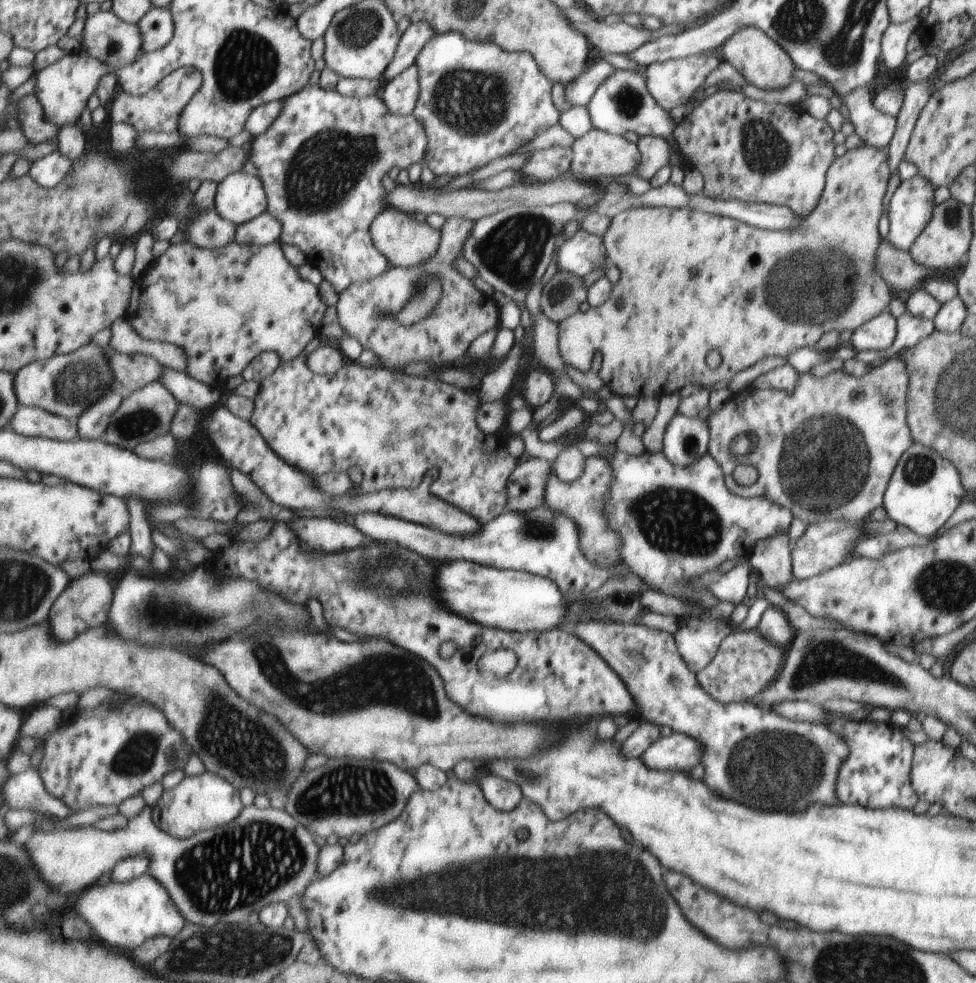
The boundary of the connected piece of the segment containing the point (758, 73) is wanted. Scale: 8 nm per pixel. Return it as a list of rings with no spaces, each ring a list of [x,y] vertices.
[[[742,28],[723,44],[722,56],[743,77],[748,84],[766,90],[784,89],[792,82],[792,70],[796,70],[795,62],[788,56],[787,51],[761,28]]]

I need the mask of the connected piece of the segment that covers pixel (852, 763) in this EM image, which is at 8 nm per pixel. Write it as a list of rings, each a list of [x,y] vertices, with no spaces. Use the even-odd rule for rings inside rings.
[[[832,713],[832,718],[828,720],[828,728],[836,732],[838,736],[843,736],[847,740],[850,749],[850,758],[839,768],[838,783],[836,792],[840,792],[840,800],[844,804],[860,804],[866,808],[906,808],[912,810],[918,802],[918,796],[914,785],[911,783],[912,764],[912,742],[902,734],[898,734],[898,726],[893,723],[878,723],[870,721],[852,722],[844,718],[834,718],[836,713]]]

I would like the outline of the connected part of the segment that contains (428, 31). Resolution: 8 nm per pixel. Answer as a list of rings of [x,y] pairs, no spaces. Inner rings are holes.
[[[430,22],[411,23],[403,33],[395,58],[392,59],[390,66],[387,68],[387,75],[384,76],[386,81],[392,80],[409,66],[415,64],[418,53],[430,42],[434,35],[436,35],[436,32],[432,30]]]

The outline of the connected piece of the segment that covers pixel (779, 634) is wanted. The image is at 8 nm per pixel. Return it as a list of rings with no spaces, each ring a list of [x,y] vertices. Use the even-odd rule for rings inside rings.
[[[770,605],[763,612],[755,630],[774,644],[787,649],[794,638],[794,632],[792,632],[790,625],[786,613],[780,607]]]

